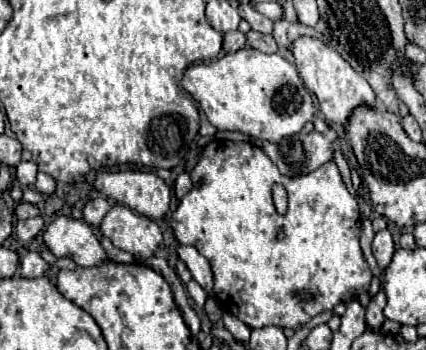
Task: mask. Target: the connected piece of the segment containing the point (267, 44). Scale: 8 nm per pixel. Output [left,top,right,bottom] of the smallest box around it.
[245,30,277,54]

